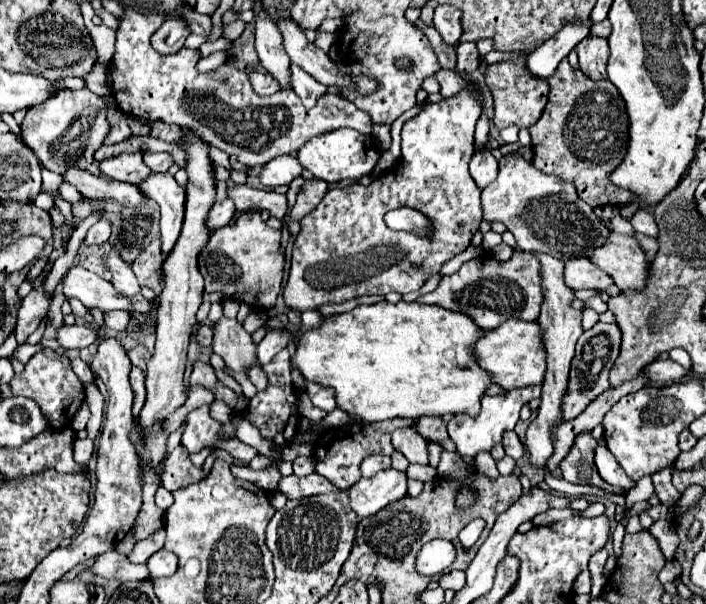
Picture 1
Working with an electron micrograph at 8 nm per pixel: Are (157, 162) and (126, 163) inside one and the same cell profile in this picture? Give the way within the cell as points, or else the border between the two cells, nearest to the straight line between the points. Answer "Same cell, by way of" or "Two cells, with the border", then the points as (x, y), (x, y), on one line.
Two cells, with the border (142, 153), (144, 163), (152, 170), (152, 173)

